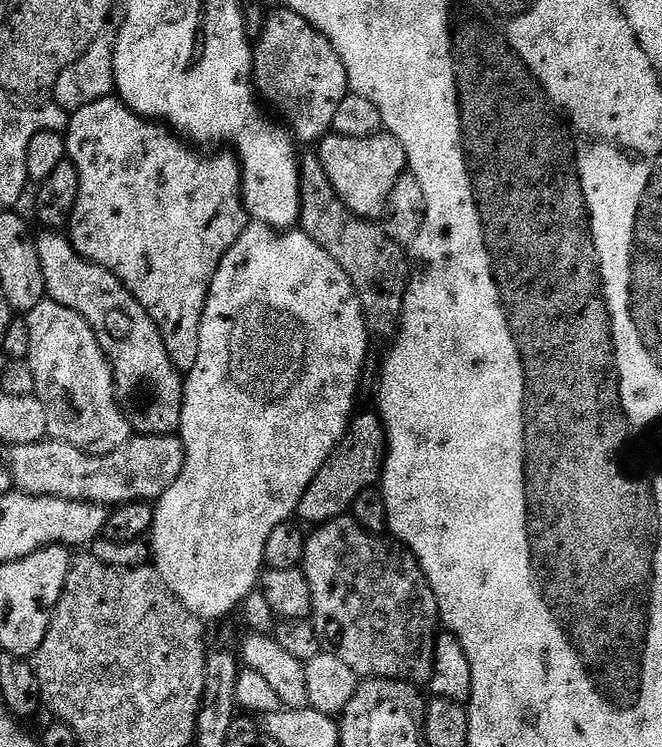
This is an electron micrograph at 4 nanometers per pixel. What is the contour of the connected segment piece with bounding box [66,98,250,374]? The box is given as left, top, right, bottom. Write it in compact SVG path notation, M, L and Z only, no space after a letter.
M119 98L99 100L71 113L66 143L67 159L80 175L80 197L70 225L76 253L114 273L131 290L159 328L177 372L192 372L200 353L202 314L212 279L224 255L236 245L250 223L242 195L239 159L227 154L217 160L203 160L198 153L191 152L196 150L179 135L131 112Z

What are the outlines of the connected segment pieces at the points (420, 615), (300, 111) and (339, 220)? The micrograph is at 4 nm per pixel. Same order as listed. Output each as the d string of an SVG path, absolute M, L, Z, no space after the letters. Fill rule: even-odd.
M352 518L332 520L328 524L319 525L313 532L316 533L313 536L309 535L305 542L305 556L302 571L306 579L310 582L310 594L312 595L311 619L316 625L316 631L326 641L327 647L338 658L342 658L342 662L346 662L346 666L350 666L350 670L354 670L356 675L361 678L402 680L417 686L427 685L432 678L434 658L436 657L436 638L441 631L442 625L440 622L440 607L434 598L434 590L430 590L428 580L424 577L424 571L420 568L419 562L413 558L407 548L396 542L387 544L387 539L372 536L369 532L365 532L356 523L355 519Z
M276 10L271 13L264 21L264 32L258 38L258 43L254 48L254 76L258 81L258 92L261 97L264 96L273 104L274 107L280 111L279 119L283 121L285 125L290 129L293 137L301 145L312 144L324 139L325 136L332 132L332 123L334 122L334 114L338 114L338 108L342 106L342 102L347 96L350 95L350 89L348 87L348 75L346 74L346 66L342 66L342 58L338 58L338 54L334 50L332 43L323 35L319 30L315 28L310 22L306 22L306 18L302 18L298 14L293 12L286 12L283 10Z
M305 155L300 161L300 196L304 200L303 232L346 270L364 307L369 329L375 335L377 332L380 336L395 337L401 331L404 300L410 294L409 253L395 244L379 223L356 216L344 205L334 186L330 186L319 155Z

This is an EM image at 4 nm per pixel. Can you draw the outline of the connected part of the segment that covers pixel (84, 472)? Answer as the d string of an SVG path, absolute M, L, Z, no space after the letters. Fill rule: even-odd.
M176 434L140 436L109 456L91 456L53 439L30 446L9 447L7 452L12 480L23 495L53 496L58 500L78 500L81 504L101 506L159 501L182 474L186 459L184 441Z

